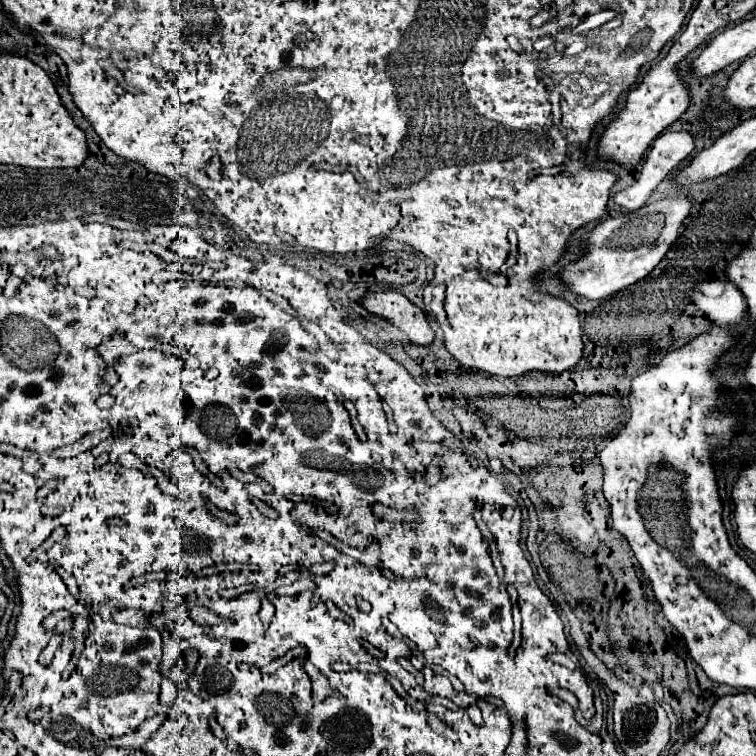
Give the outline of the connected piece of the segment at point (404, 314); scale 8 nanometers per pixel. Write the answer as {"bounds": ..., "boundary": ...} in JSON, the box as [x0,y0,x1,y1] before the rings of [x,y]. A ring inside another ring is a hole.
{"bounds":[364,291,434,345],"boundary":[[[382,291],[368,293],[364,297],[364,305],[368,311],[386,317],[396,327],[400,327],[412,343],[430,345],[434,341],[434,331],[428,325],[428,319],[420,307],[416,307],[408,297],[398,291]]]}

